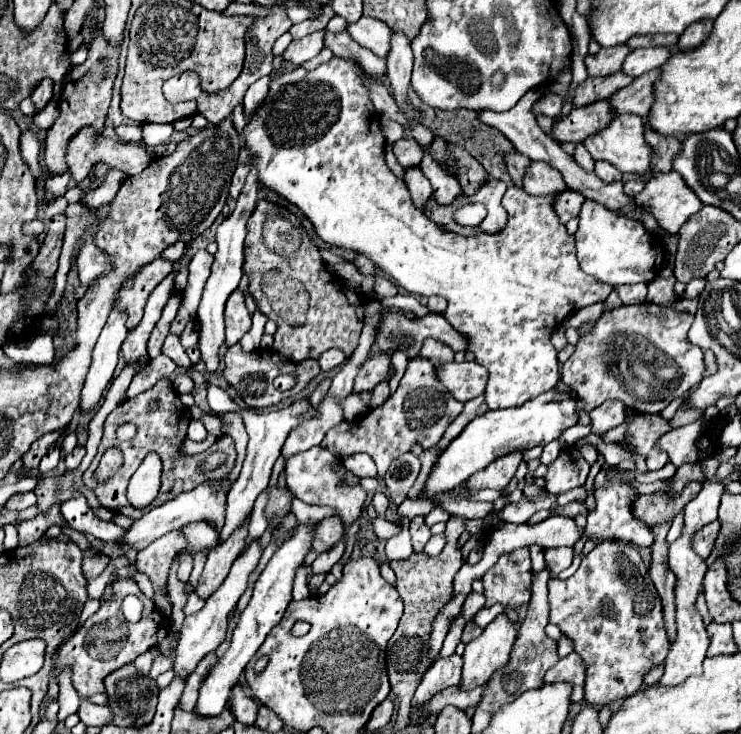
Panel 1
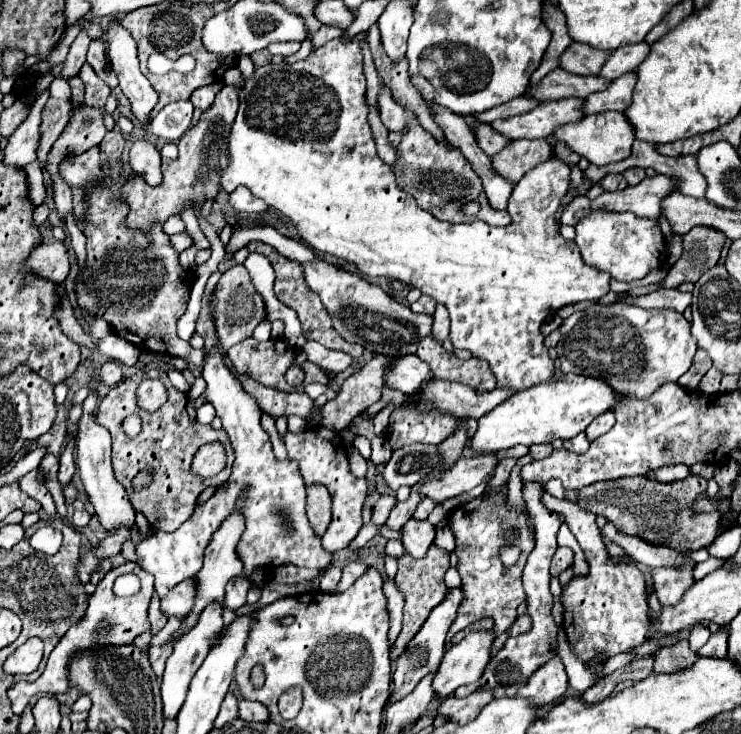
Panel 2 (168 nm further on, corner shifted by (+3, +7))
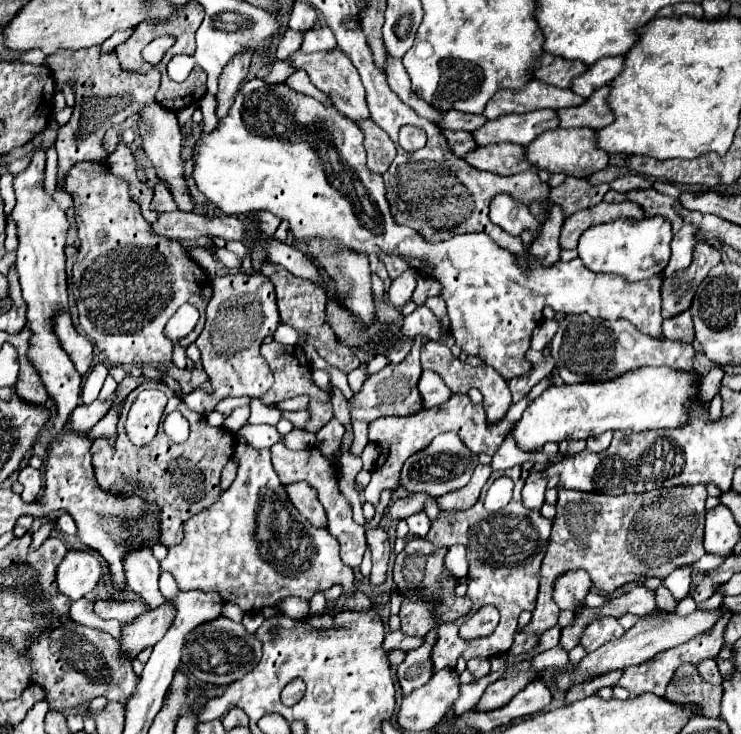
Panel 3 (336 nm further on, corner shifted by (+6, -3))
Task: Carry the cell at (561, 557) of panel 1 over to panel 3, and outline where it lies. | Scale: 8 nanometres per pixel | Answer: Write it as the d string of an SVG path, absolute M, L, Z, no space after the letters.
M584 570L566 572L556 580L554 602L560 606L560 610L578 610L580 606L584 606L590 588L592 588L592 580L588 572Z

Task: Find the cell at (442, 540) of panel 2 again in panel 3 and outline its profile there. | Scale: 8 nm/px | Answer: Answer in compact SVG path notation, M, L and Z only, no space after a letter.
M452 546L448 556L446 556L446 568L450 572L456 574L464 574L464 578L468 576L468 560L466 560L466 550L464 546Z

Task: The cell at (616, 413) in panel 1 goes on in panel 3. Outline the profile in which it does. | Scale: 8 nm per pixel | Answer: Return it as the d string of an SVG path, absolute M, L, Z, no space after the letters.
M604 432L596 438L588 438L586 444L588 444L588 450L592 452L604 452L610 446L610 440L612 440L612 432Z

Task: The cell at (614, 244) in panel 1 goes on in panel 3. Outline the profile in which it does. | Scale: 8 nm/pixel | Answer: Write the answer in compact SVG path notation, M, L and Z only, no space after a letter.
M618 218L608 224L598 224L588 228L578 242L578 254L584 266L592 272L618 274L628 282L646 280L654 274L660 274L670 260L670 242L672 242L672 224L666 218Z

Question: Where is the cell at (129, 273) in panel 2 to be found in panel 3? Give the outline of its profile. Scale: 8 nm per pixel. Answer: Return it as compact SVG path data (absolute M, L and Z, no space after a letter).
M80 162L64 176L64 190L74 198L74 218L78 226L80 252L74 264L74 298L78 308L78 320L82 332L108 356L114 364L168 364L172 360L172 342L164 336L164 326L170 316L182 306L192 304L200 310L200 322L190 336L180 340L182 348L196 342L204 328L206 306L212 298L212 286L208 274L184 254L184 248L176 240L166 240L150 232L150 224L142 218L138 202L130 198L128 184L114 176L104 162Z

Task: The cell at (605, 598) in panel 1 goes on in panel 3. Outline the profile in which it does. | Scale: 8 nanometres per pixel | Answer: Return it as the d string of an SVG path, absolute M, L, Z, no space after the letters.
M600 618L596 622L592 622L590 626L586 626L580 644L586 648L586 652L592 652L596 648L600 648L602 644L616 640L624 634L624 628L618 624L616 618Z

